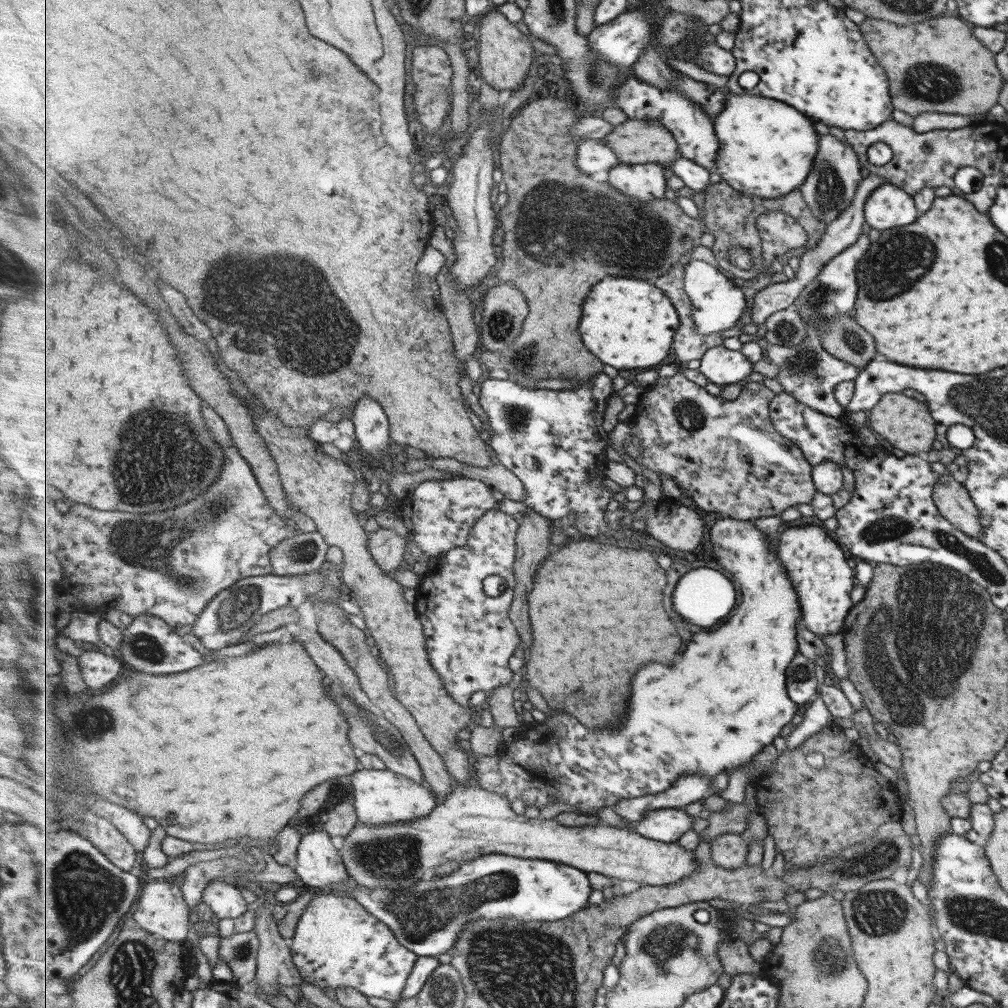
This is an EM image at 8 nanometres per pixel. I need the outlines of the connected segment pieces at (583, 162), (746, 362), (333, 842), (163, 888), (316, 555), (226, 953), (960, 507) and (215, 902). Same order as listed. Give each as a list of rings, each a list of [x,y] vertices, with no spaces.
[[[590,139],[580,144],[578,149],[578,166],[584,174],[598,174],[611,171],[622,160],[603,139]]]
[[[722,344],[706,352],[700,369],[711,382],[725,387],[746,380],[754,372],[754,362],[742,351],[730,350]]]
[[[316,831],[303,836],[296,871],[304,883],[316,887],[344,883],[349,872],[339,850],[338,839],[326,831]]]
[[[173,879],[156,880],[144,886],[133,918],[144,930],[161,938],[170,941],[186,941],[190,934],[190,912],[191,906],[187,902],[182,885],[178,885]]]
[[[294,532],[272,554],[275,573],[280,576],[304,575],[328,563],[331,545],[319,532]]]
[[[256,930],[222,937],[220,958],[230,966],[236,985],[248,985],[257,980],[261,938]]]
[[[945,474],[939,476],[934,484],[933,500],[941,516],[957,530],[972,539],[978,539],[983,534],[978,507],[966,487],[954,477]]]
[[[226,879],[214,880],[206,889],[203,900],[212,906],[217,920],[240,918],[248,912],[248,902],[240,887]]]

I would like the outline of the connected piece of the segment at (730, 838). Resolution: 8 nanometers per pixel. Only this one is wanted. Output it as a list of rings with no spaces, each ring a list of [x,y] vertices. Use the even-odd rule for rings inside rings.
[[[741,833],[722,834],[712,840],[713,859],[718,866],[738,869],[746,866],[750,854],[749,842],[742,838]]]

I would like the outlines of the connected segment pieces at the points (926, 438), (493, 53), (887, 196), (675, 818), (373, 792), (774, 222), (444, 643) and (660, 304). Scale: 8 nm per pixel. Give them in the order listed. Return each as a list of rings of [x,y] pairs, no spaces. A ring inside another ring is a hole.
[[[884,394],[880,404],[877,404],[874,410],[870,409],[868,420],[869,428],[880,439],[890,442],[898,453],[904,451],[908,455],[923,455],[932,449],[932,444],[936,440],[936,424],[928,412],[928,406],[904,394]]]
[[[499,9],[492,10],[483,17],[479,35],[480,65],[484,80],[499,91],[520,90],[526,84],[532,65],[535,64],[536,50],[532,40]]]
[[[890,183],[870,193],[863,211],[865,221],[880,232],[912,224],[918,218],[913,196]]]
[[[666,808],[648,812],[642,822],[635,824],[635,828],[646,838],[660,842],[680,842],[684,834],[694,830],[696,817],[688,810]]]
[[[361,768],[351,775],[356,785],[356,803],[360,822],[368,826],[386,826],[400,822],[414,822],[432,815],[440,806],[438,795],[429,784],[398,774],[393,770],[370,770]]]
[[[769,211],[758,220],[764,236],[766,267],[773,268],[774,261],[791,250],[803,247],[807,232],[799,220],[782,211]]]
[[[498,508],[491,510],[480,518],[472,530],[468,545],[452,550],[439,558],[441,560],[439,566],[422,579],[421,586],[417,589],[416,605],[426,630],[432,665],[444,678],[448,692],[454,696],[456,702],[466,708],[471,706],[472,696],[476,692],[483,690],[490,694],[502,685],[513,684],[514,670],[510,666],[510,658],[522,644],[522,636],[510,618],[510,610],[516,598],[515,566],[519,559],[517,542],[520,527],[520,522],[512,514],[506,514]],[[494,574],[503,577],[508,585],[508,588],[497,598],[488,596],[484,590],[484,580]]]
[[[608,276],[590,292],[580,330],[588,348],[602,362],[620,370],[634,370],[662,364],[670,356],[680,326],[679,309],[664,290],[646,280]]]

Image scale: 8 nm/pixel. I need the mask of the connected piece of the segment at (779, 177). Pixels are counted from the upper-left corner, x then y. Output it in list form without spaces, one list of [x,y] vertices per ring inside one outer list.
[[[730,92],[726,110],[716,120],[716,132],[720,136],[722,148],[720,148],[718,167],[712,171],[720,174],[722,180],[740,193],[752,197],[775,199],[796,192],[796,189],[801,189],[807,181],[818,144],[816,144],[816,130],[812,128],[812,122],[798,108],[786,102],[778,102],[774,98]]]

